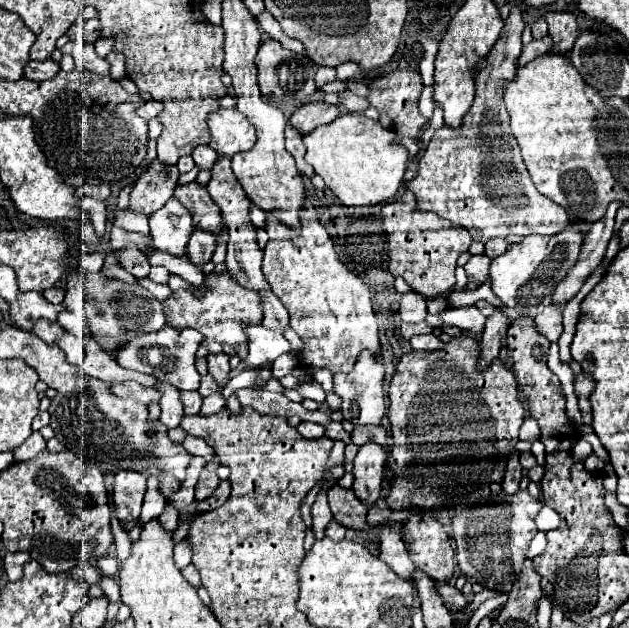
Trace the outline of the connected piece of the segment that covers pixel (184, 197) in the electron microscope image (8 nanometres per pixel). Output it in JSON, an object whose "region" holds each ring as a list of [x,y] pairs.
{"region":[[[189,183],[175,189],[175,197],[187,207],[187,211],[193,217],[195,227],[201,231],[213,231],[217,235],[217,241],[223,231],[223,219],[219,215],[219,207],[215,207],[207,187]]]}

